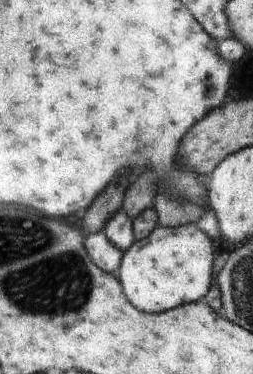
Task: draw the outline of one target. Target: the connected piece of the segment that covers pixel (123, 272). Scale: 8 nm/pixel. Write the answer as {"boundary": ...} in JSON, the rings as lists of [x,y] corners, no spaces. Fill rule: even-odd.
{"boundary":[[[197,224],[174,228],[158,225],[147,238],[134,241],[124,253],[106,237],[103,230],[84,237],[83,242],[90,259],[102,271],[116,274],[128,301],[146,313],[160,313],[182,303],[198,301],[210,291],[210,283],[214,283],[214,241],[200,231]]]}

